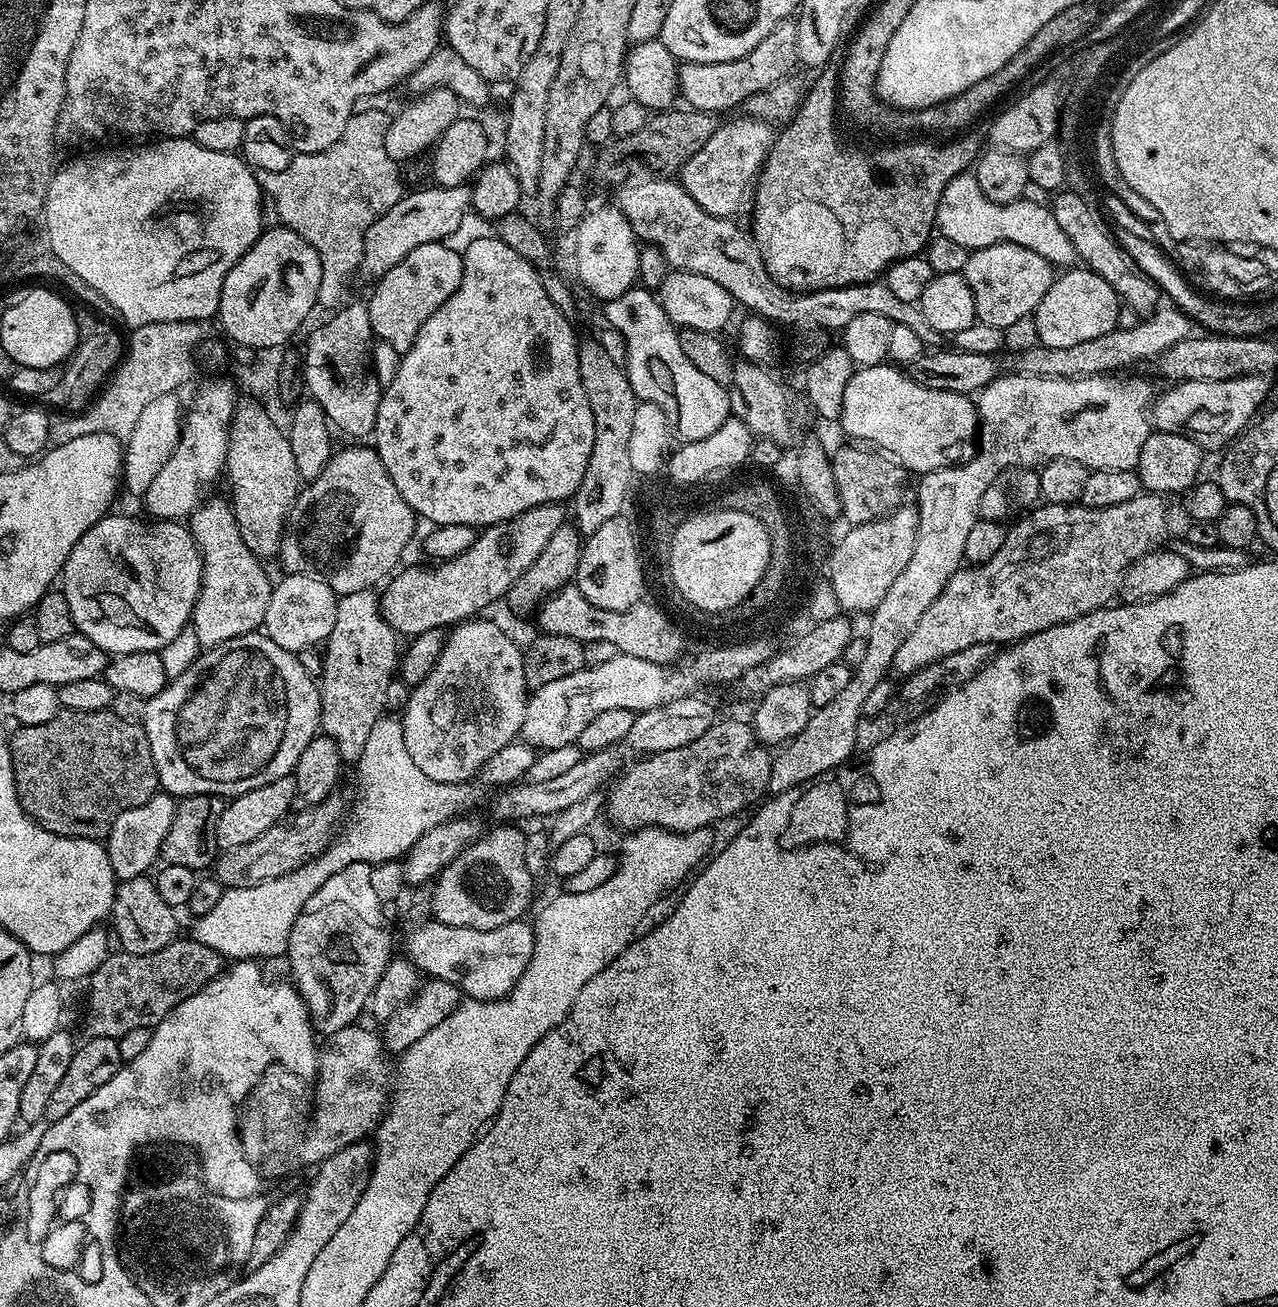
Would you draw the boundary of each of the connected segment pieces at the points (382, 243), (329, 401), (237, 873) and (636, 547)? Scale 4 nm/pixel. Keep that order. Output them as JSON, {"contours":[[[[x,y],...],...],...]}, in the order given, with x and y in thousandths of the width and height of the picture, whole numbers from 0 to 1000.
{"contours":[[[[366,141],[358,142],[337,142],[329,144],[326,147],[320,146],[299,167],[286,176],[285,183],[284,207],[288,207],[291,213],[297,213],[302,210],[302,207],[308,207],[321,191],[327,191],[327,188],[343,187],[350,184],[360,174],[363,164],[367,164],[369,158],[369,145]]],[[[273,230],[259,242],[239,262],[235,282],[236,292],[242,304],[252,311],[264,330],[277,335],[289,334],[293,330],[299,299],[293,282],[289,237],[284,230]]],[[[266,607],[256,609],[248,615],[236,617],[211,632],[211,635],[199,641],[199,644],[173,651],[167,661],[168,673],[176,679],[195,679],[232,667],[239,660],[251,655],[260,647],[270,627],[271,615],[269,618],[269,612]]],[[[486,393],[477,396],[469,406],[465,406],[456,414],[454,421],[452,436],[449,441],[449,448],[471,467],[490,467],[502,461],[504,456],[504,433],[502,417],[499,415],[499,407]]]]}

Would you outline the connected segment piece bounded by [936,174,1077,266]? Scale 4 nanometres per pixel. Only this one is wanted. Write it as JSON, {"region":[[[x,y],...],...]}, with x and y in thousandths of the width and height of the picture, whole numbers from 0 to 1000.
{"region":[[[761,133],[746,136],[746,139],[740,142],[737,155],[732,158],[732,171],[735,180],[758,191],[779,187],[796,187],[809,191],[809,194],[815,194],[815,197],[825,204],[836,204],[843,198],[840,188],[837,188],[837,182],[831,179],[831,173],[828,173],[820,156],[812,157],[800,151],[790,156],[779,156],[768,148]]]}

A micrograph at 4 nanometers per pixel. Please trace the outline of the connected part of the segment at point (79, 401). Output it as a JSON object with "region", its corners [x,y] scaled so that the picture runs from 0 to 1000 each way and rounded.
{"region":[[[63,237],[59,239],[59,249],[59,267],[49,279],[45,295],[42,295],[42,298],[39,298],[36,304],[37,311],[45,312],[47,317],[62,317],[70,311],[84,295],[99,269],[98,261],[94,261],[93,256],[80,243]]]}

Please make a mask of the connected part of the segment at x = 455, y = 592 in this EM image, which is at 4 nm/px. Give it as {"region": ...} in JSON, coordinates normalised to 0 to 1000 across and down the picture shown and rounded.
{"region":[[[441,385],[418,387],[398,398],[383,401],[373,409],[371,418],[358,424],[358,427],[335,433],[338,435],[314,434],[300,448],[300,453],[297,454],[297,469],[306,480],[317,488],[347,482],[381,469],[379,467],[387,459],[394,456],[395,458],[400,454],[405,442],[418,433],[418,427],[424,424],[427,415],[433,412],[437,404],[442,403],[441,392],[443,395]]]}

